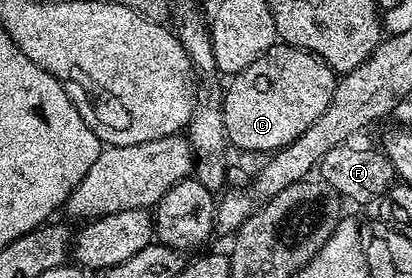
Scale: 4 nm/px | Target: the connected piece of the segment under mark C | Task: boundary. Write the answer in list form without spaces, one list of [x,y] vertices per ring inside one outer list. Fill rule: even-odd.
[[[276,43],[265,55],[257,58],[257,62],[253,62],[232,79],[235,81],[228,86],[227,93],[221,99],[226,137],[239,148],[268,152],[267,154],[278,152],[287,144],[292,144],[302,132],[313,126],[313,122],[317,122],[317,118],[321,118],[321,114],[325,114],[333,98],[336,79],[336,72],[320,56],[314,56],[304,48]]]

